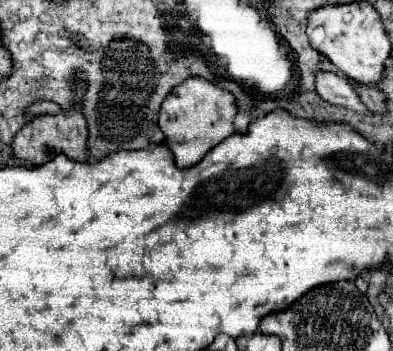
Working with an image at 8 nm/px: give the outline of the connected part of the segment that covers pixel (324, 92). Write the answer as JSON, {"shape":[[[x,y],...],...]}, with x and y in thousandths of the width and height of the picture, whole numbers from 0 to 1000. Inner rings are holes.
{"shape":[[[809,205],[804,256],[819,274],[819,285],[830,285],[840,296],[875,302],[911,325],[941,325],[941,313],[921,296],[911,262],[901,262],[901,251],[891,245],[891,234],[875,217],[860,217],[850,205]]]}

